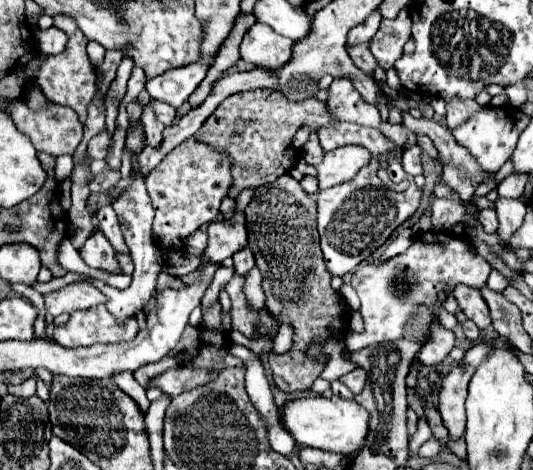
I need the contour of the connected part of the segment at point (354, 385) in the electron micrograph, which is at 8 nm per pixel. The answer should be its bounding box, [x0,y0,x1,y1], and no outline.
[339,369,365,393]

